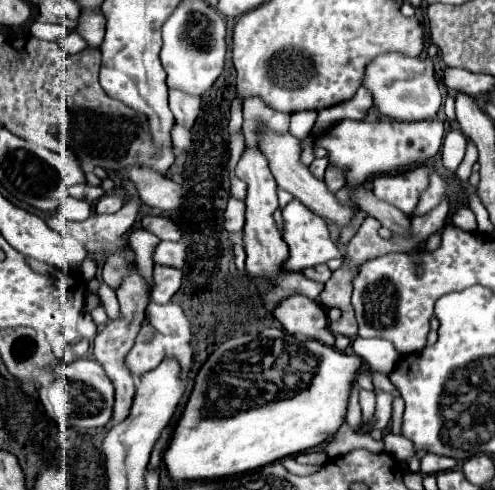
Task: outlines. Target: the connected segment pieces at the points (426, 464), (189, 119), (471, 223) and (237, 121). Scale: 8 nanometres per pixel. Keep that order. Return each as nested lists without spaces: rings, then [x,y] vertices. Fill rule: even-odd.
[[[425,454],[421,458],[421,472],[423,474],[439,474],[445,470],[453,469],[457,466],[457,460],[449,460],[445,456],[433,456],[433,454]]]
[[[169,90],[169,108],[175,116],[175,122],[185,128],[193,128],[197,114],[201,110],[201,98],[199,96],[189,96],[185,92]]]
[[[457,208],[453,214],[451,214],[451,222],[461,228],[461,230],[477,230],[477,220],[475,220],[475,214],[469,210],[469,208]]]
[[[236,95],[237,98],[233,100],[230,107],[230,119],[227,127],[228,133],[232,134],[241,129],[243,124],[243,104],[240,101],[239,96]]]

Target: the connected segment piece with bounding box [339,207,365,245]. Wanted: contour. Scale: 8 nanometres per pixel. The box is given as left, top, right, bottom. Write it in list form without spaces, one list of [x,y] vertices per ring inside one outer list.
[[[357,207],[352,224],[348,227],[342,228],[341,230],[341,236],[339,240],[341,240],[343,244],[347,245],[349,240],[351,240],[351,238],[357,233],[359,227],[363,222],[364,217],[365,213]]]

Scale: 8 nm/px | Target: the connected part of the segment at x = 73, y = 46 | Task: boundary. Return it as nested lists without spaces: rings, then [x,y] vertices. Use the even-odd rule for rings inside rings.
[[[71,30],[65,34],[65,38],[63,38],[59,44],[61,44],[61,46],[63,46],[63,50],[65,50],[65,52],[69,52],[69,54],[75,54],[75,52],[81,52],[81,50],[85,50],[85,48],[87,48],[85,40],[83,40],[79,34],[71,32]]]

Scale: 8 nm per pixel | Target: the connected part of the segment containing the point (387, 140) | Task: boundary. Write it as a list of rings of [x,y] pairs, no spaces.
[[[341,120],[325,134],[321,134],[315,146],[325,148],[329,154],[329,164],[343,168],[345,184],[361,184],[371,180],[375,174],[397,174],[409,168],[417,168],[431,160],[443,142],[443,124],[437,120],[419,122],[397,122],[397,120],[377,120],[377,122],[353,122]]]

